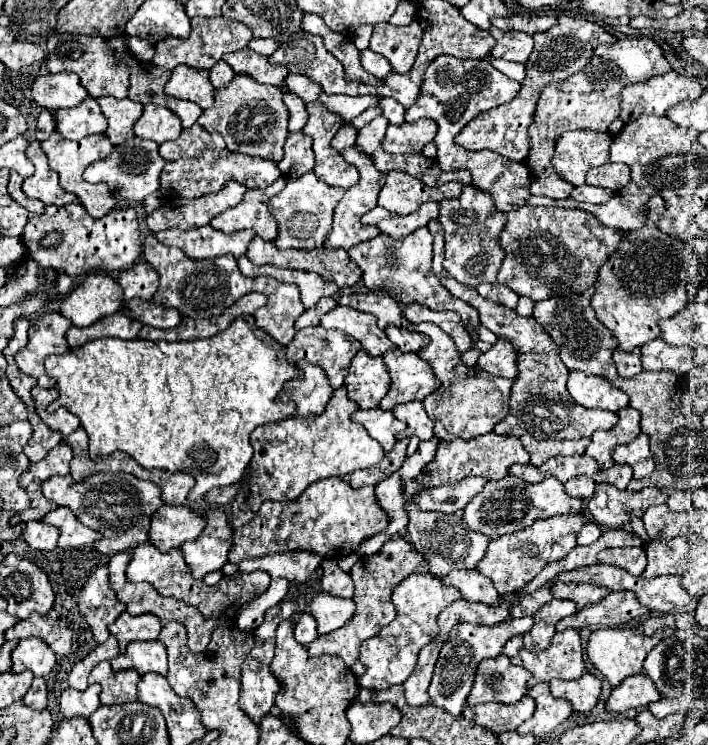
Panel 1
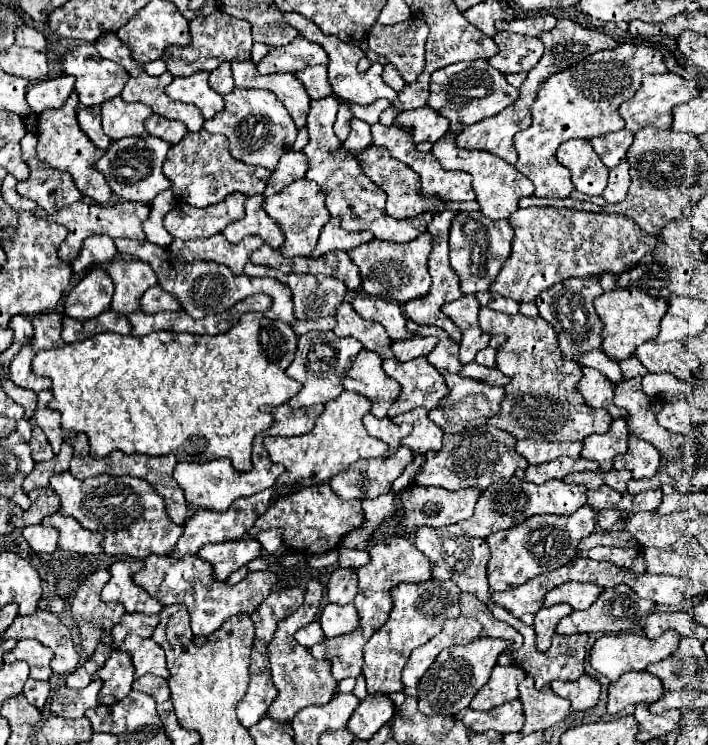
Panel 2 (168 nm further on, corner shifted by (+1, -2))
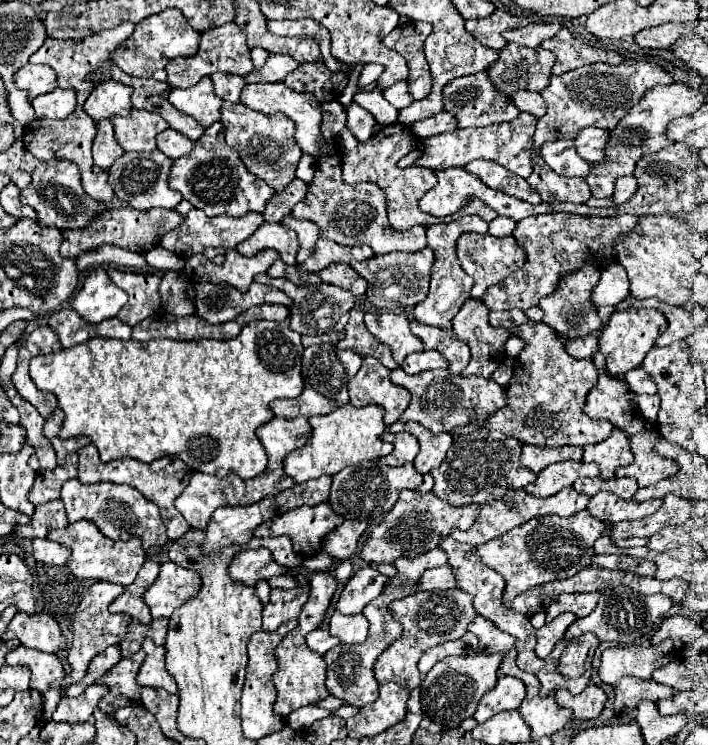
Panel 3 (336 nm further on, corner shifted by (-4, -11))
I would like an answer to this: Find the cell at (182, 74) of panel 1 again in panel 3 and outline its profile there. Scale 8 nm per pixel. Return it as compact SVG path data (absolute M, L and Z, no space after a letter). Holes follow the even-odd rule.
M209 77L201 79L195 87L189 89L171 89L167 99L171 105L191 115L203 127L209 127L219 121L223 101L213 93L213 83Z

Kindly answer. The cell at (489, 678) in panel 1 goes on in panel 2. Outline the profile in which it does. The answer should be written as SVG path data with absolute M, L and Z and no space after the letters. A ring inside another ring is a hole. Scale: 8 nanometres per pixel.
M494 666L490 680L474 696L472 710L492 710L504 702L518 698L518 684L524 680L524 672L516 666Z

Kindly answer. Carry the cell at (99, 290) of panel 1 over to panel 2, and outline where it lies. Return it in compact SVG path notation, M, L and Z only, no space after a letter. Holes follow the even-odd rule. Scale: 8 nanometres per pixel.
M94 266L66 296L64 312L76 320L96 318L110 308L114 296L112 278L100 266Z

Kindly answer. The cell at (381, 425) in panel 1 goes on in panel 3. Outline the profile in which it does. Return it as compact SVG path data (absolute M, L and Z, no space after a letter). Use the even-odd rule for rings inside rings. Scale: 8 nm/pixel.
M385 431L381 435L381 441L393 443L393 447L395 447L391 455L387 455L385 459L379 459L379 463L389 465L389 467L399 467L399 465L405 465L405 463L413 461L417 451L419 451L419 443L417 443L415 435L411 435L411 433L391 433L391 431Z

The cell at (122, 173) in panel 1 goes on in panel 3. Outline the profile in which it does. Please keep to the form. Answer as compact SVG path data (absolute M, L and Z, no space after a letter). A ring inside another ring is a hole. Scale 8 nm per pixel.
M159 149L149 153L143 153L143 151L123 153L109 169L109 185L113 187L115 195L133 209L139 209L139 211L147 211L153 207L175 209L181 203L181 193L169 189L167 185L171 165L173 165L173 159L163 155Z

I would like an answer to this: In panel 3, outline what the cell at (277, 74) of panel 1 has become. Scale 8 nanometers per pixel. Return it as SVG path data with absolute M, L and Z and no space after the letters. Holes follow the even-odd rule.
M249 83L241 91L241 103L261 113L283 113L295 123L295 139L303 153L317 155L319 151L319 131L321 131L321 103L313 99L309 93L297 93L289 89L285 83Z

